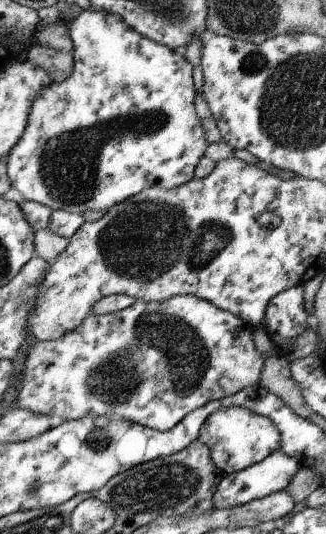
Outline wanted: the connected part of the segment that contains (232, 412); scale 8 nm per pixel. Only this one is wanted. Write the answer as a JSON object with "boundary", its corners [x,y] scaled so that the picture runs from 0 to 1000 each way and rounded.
{"boundary":[[[721,758],[684,762],[647,775],[607,813],[604,826],[638,835],[653,865],[693,886],[745,880],[859,843],[859,809],[844,792],[825,781]]]}

